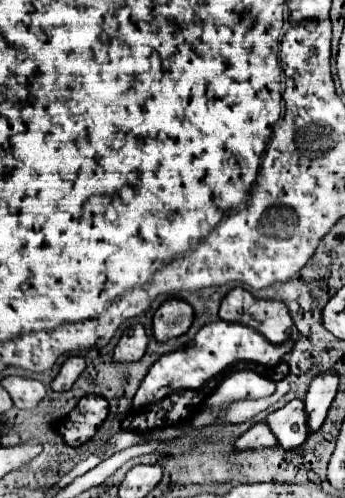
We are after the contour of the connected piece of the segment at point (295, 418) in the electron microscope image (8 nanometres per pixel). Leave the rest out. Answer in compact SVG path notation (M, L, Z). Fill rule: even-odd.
M293 399L285 407L273 411L267 417L267 423L283 449L295 449L303 445L309 435L307 413L303 411L301 399Z

